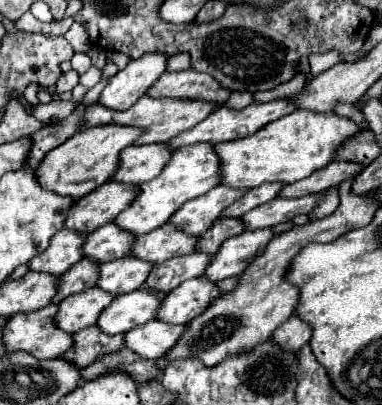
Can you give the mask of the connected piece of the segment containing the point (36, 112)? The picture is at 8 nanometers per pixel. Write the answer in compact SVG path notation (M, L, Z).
M76 85L74 91L72 91L72 99L70 101L54 101L54 103L48 103L48 105L32 105L32 115L42 121L42 123L56 123L56 121L62 121L66 119L74 109L76 105L82 101L86 93L86 87L84 85Z

